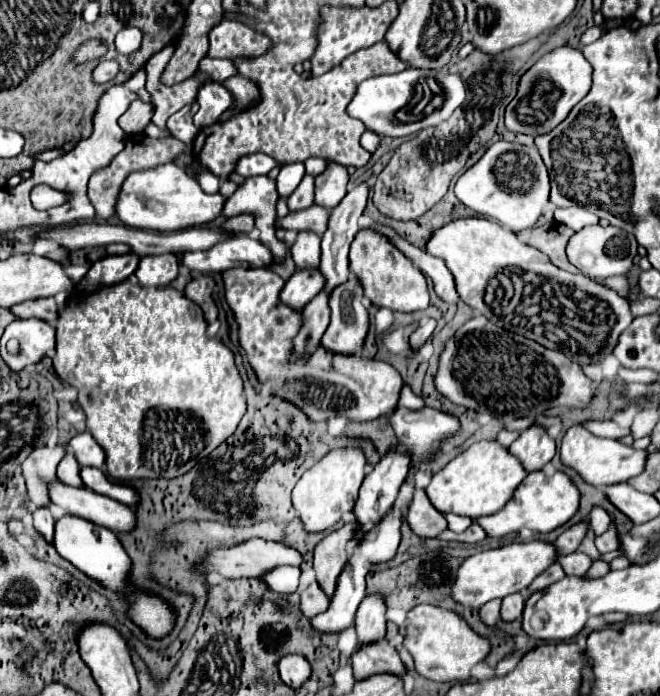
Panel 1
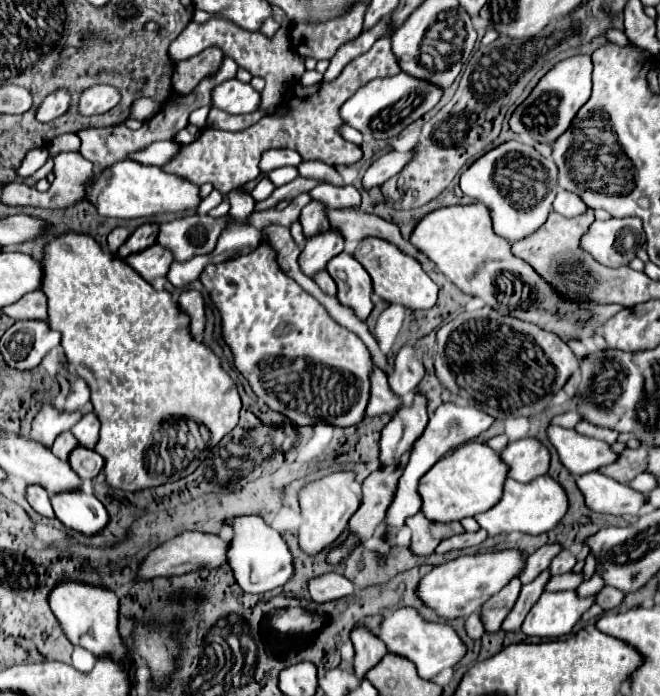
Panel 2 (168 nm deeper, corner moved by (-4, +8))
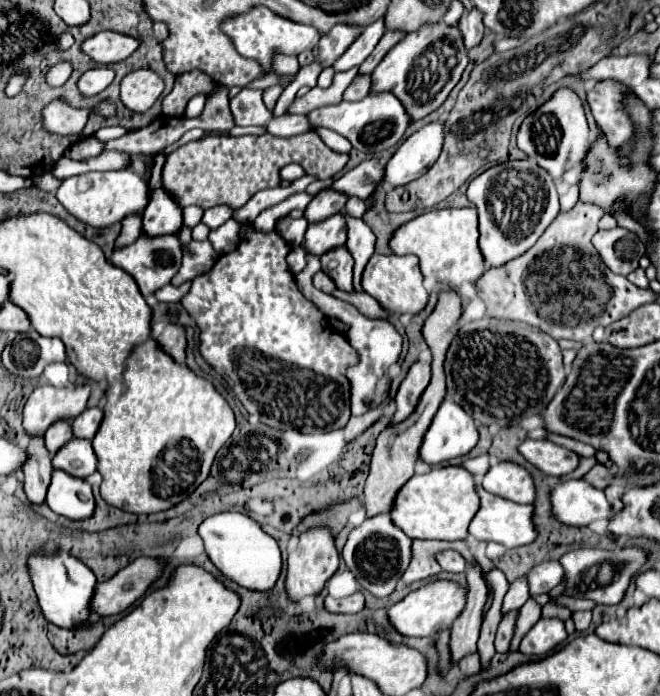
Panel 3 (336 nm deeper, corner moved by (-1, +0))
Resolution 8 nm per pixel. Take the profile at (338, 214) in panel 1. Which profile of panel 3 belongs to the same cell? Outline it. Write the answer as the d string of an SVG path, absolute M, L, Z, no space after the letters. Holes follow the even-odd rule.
M435 121L407 137L395 155L387 161L383 183L389 187L407 185L419 179L437 161L443 145L443 121Z

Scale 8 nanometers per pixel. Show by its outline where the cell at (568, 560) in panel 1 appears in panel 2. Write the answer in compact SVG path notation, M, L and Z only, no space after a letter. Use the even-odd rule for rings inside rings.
M566 549L566 551L560 551L560 555L556 555L548 567L550 575L562 575L562 573L568 573L572 567L576 565L576 559L574 555Z

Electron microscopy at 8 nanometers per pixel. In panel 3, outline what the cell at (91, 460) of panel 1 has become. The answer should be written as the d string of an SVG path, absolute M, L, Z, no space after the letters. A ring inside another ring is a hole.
M93 407L93 409L85 409L83 415L79 415L71 427L73 427L73 435L77 439L93 439L97 429L99 429L99 423L103 419L103 411L99 407Z

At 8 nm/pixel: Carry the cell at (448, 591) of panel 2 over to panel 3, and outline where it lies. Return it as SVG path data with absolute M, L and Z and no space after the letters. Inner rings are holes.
M437 579L429 581L423 587L411 591L405 599L389 607L389 621L391 625L407 637L427 637L437 635L443 629L449 629L451 623L461 615L463 603L467 603L467 587L459 585L457 581L449 579Z

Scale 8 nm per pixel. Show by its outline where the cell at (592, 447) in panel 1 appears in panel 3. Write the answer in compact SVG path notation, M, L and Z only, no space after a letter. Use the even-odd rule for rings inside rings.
M527 439L521 447L519 447L521 455L533 463L535 467L539 467L543 473L547 475L569 475L571 471L575 471L579 467L579 455L575 451L569 451L549 439Z

